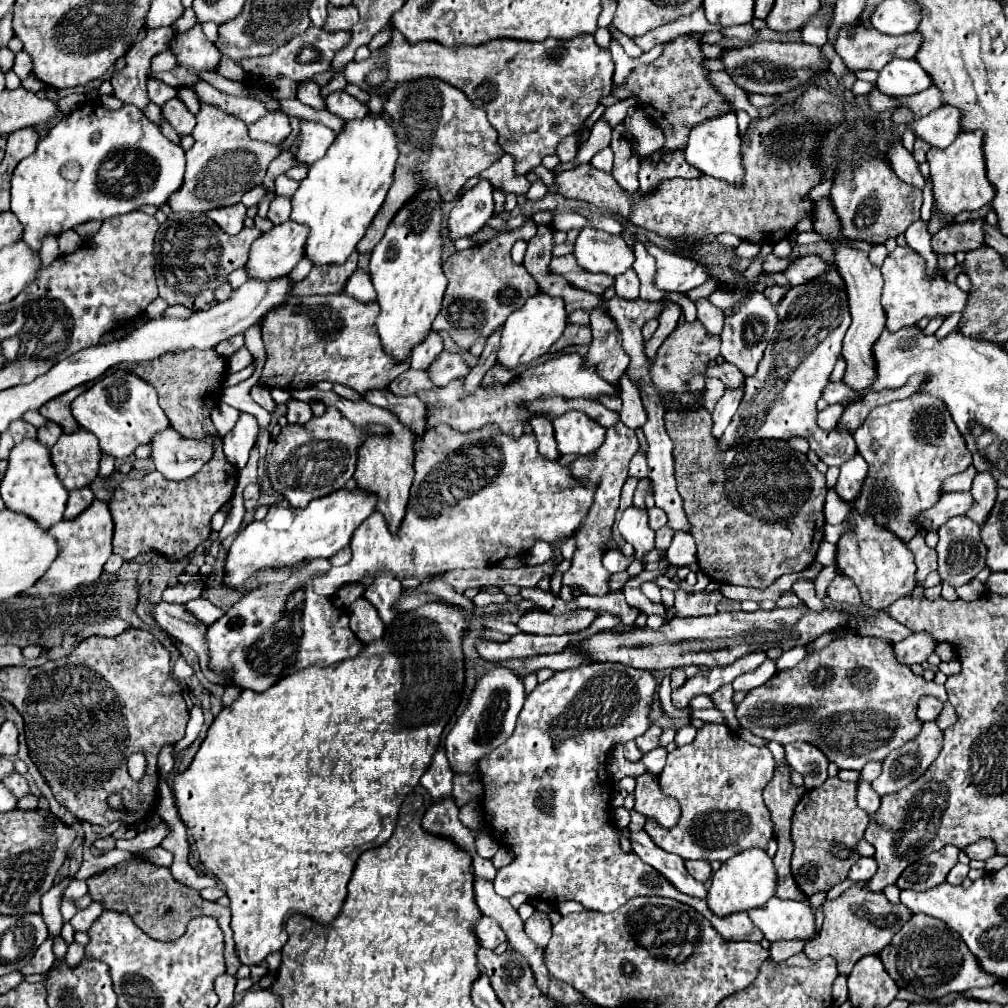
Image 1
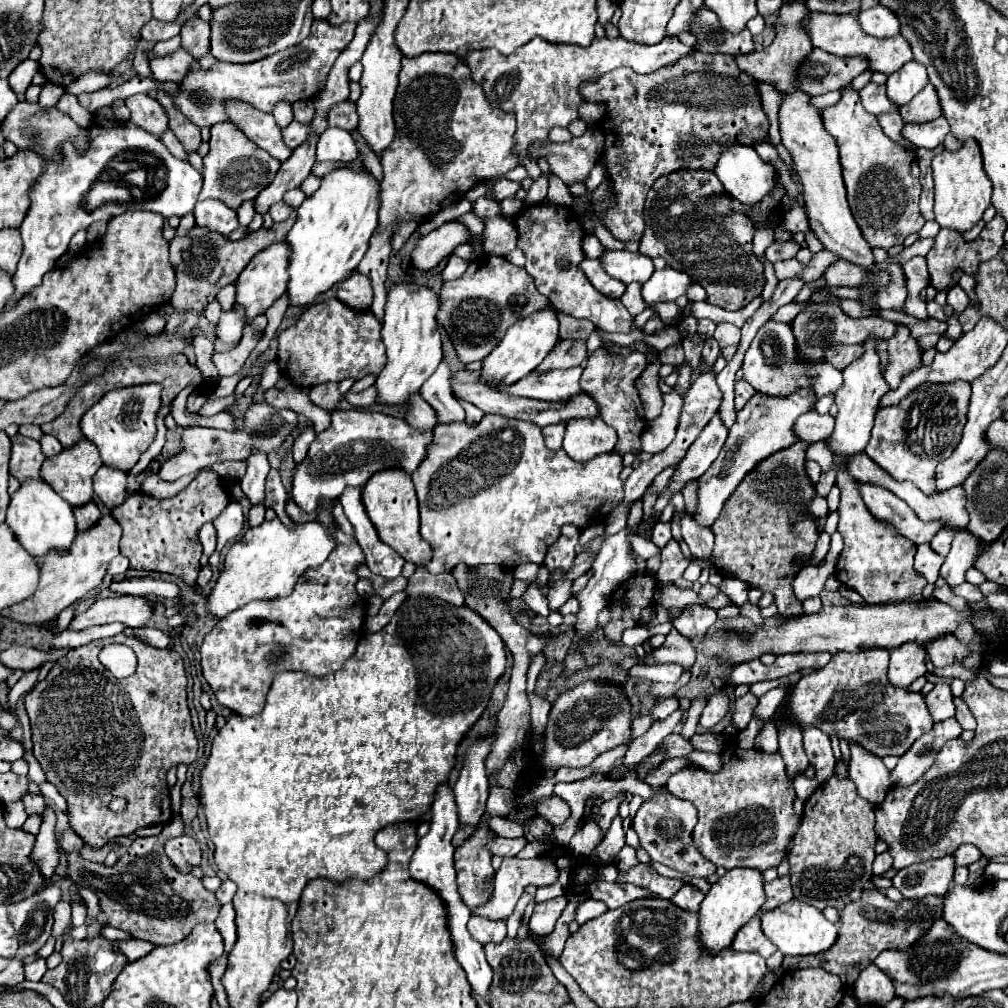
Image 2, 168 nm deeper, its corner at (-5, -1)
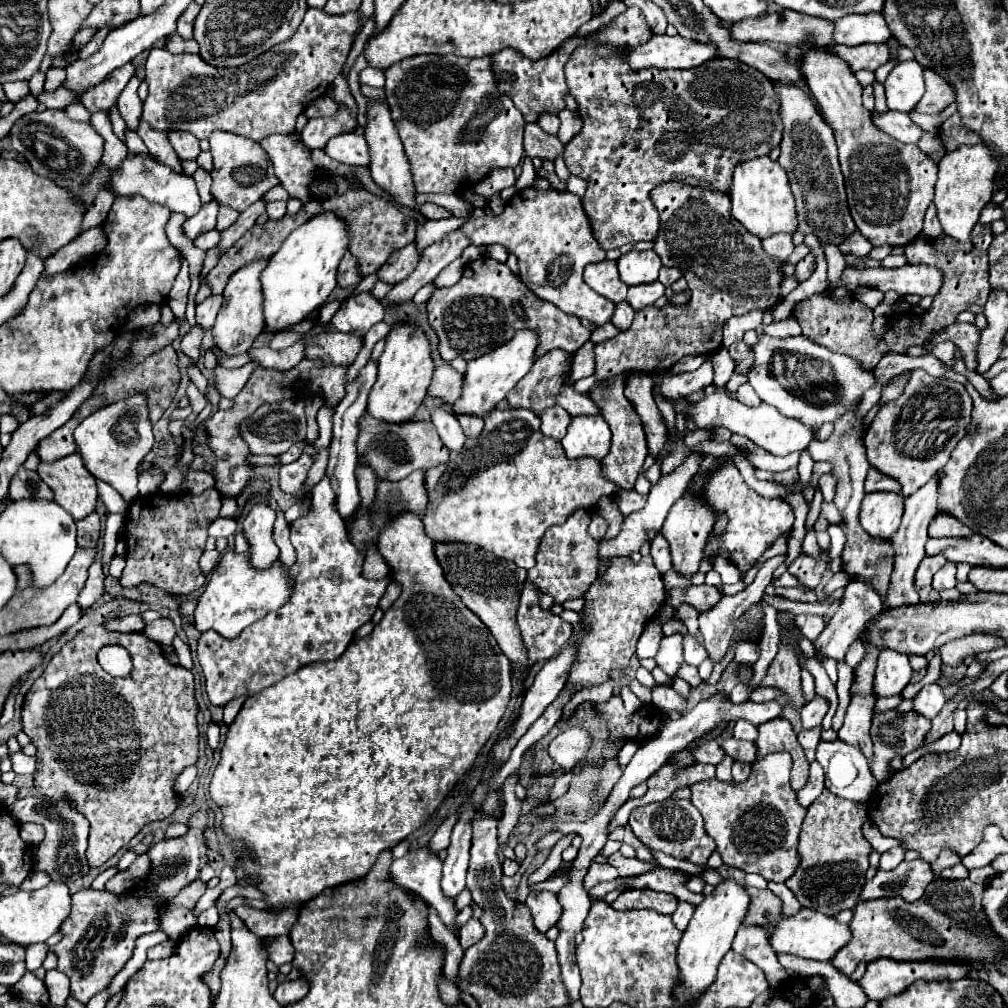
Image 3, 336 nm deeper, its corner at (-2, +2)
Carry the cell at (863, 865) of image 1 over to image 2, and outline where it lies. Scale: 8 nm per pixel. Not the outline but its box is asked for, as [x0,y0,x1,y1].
[873,852,893,874]

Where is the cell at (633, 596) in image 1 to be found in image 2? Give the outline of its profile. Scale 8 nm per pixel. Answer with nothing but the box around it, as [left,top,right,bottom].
[645,627,695,670]

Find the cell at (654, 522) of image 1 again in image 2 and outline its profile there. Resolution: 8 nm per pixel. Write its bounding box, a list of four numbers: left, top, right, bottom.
[651,522,673,548]

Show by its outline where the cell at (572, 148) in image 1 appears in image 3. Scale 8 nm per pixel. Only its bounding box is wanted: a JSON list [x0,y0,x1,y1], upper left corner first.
[538,115,560,135]

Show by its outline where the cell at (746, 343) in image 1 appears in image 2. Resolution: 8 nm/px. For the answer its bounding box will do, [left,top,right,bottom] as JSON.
[743,320,843,400]

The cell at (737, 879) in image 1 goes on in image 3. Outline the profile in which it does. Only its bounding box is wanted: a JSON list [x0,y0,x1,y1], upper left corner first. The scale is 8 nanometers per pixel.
[676,877,750,1001]

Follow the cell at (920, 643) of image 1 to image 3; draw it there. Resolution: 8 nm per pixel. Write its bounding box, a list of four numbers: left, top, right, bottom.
[874,649,912,697]

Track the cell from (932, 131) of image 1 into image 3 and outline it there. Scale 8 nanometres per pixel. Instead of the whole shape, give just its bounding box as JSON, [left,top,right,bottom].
[874,111,924,143]

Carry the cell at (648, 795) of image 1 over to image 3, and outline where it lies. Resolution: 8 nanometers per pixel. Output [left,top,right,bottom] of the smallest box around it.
[628,799,716,867]

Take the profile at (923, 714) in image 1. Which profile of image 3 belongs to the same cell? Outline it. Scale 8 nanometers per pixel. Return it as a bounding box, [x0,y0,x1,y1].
[914,683,948,719]

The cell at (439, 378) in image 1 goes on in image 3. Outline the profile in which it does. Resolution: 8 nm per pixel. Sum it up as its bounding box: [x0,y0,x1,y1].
[554,383,598,417]

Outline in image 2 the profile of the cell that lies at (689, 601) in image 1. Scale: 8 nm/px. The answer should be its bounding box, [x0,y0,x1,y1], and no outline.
[673,606,717,642]

